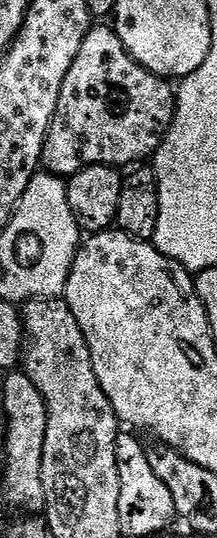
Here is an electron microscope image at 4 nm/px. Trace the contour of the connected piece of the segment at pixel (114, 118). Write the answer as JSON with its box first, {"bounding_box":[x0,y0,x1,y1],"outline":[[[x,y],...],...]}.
{"bounding_box":[42,24,176,179],"outline":[[[96,24],[85,35],[85,43],[81,43],[81,51],[77,51],[69,75],[65,75],[61,99],[57,99],[57,111],[43,148],[42,168],[66,179],[87,165],[131,167],[146,162],[143,161],[146,157],[147,160],[154,158],[175,118],[176,96],[168,78],[151,73],[131,57],[110,24]]]}

